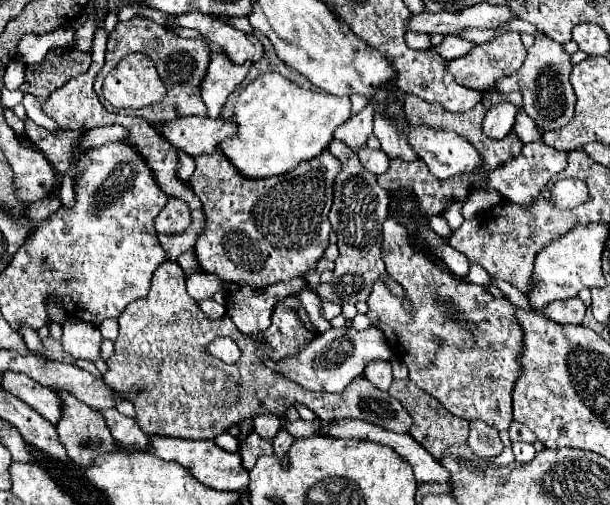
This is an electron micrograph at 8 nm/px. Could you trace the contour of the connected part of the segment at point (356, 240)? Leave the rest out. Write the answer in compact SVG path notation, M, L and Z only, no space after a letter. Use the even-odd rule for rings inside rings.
M336 139L330 143L330 153L342 163L340 173L336 175L334 183L334 203L330 209L330 223L332 231L338 235L338 249L340 255L336 259L336 269L332 273L330 283L322 283L318 287L320 301L334 301L334 303L358 303L366 301L372 293L372 287L378 279L382 279L388 291L396 297L402 297L402 287L386 275L384 261L380 257L380 243L382 243L382 223L388 217L390 197L388 191L378 185L376 175L370 175L358 161L356 153L350 151L344 143Z

